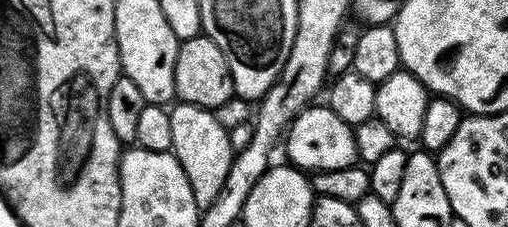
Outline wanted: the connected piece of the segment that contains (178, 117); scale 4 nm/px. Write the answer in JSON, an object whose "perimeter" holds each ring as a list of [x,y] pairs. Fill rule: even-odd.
{"perimeter":[[[179,102],[170,109],[170,114],[169,127],[173,129],[171,152],[177,162],[181,162],[181,170],[185,170],[185,178],[189,178],[189,190],[193,190],[193,198],[202,210],[211,205],[217,194],[221,194],[221,185],[229,175],[233,159],[229,130],[217,122],[215,113],[210,108]]]}

